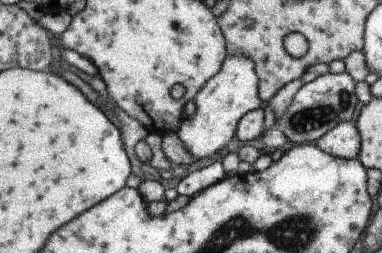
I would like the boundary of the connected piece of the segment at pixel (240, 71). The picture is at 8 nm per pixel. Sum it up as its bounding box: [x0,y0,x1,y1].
[175,54,260,159]

